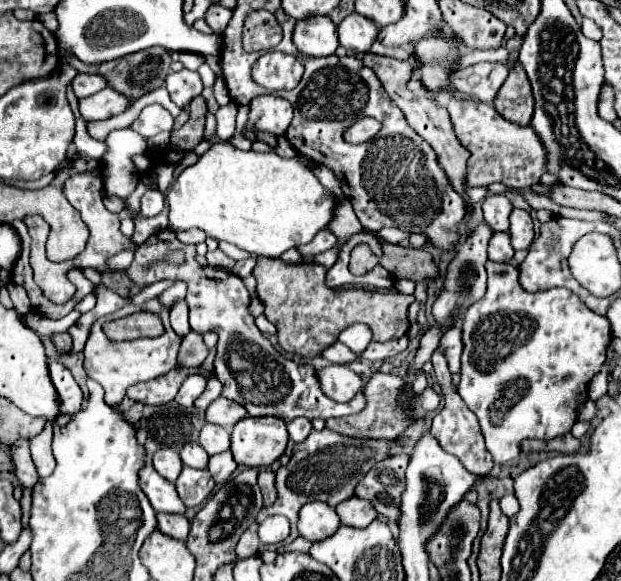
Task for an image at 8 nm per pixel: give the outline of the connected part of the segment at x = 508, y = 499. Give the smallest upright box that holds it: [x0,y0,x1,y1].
[500,495,520,517]

